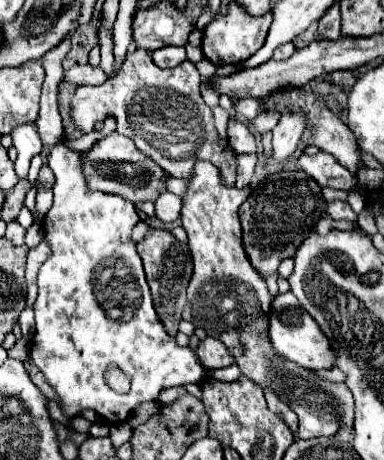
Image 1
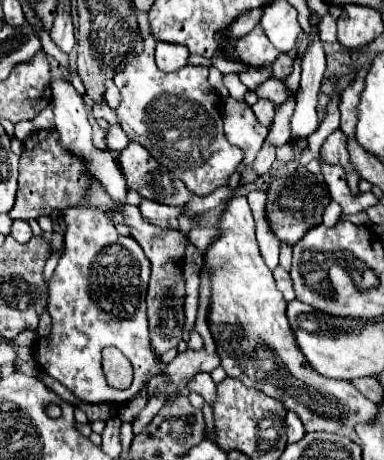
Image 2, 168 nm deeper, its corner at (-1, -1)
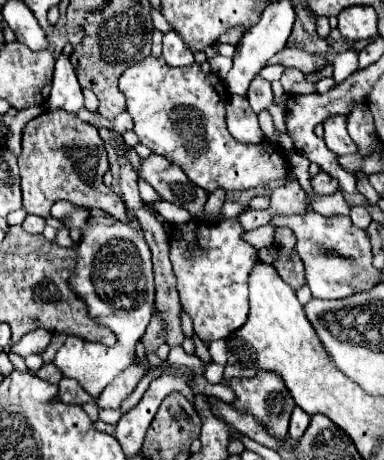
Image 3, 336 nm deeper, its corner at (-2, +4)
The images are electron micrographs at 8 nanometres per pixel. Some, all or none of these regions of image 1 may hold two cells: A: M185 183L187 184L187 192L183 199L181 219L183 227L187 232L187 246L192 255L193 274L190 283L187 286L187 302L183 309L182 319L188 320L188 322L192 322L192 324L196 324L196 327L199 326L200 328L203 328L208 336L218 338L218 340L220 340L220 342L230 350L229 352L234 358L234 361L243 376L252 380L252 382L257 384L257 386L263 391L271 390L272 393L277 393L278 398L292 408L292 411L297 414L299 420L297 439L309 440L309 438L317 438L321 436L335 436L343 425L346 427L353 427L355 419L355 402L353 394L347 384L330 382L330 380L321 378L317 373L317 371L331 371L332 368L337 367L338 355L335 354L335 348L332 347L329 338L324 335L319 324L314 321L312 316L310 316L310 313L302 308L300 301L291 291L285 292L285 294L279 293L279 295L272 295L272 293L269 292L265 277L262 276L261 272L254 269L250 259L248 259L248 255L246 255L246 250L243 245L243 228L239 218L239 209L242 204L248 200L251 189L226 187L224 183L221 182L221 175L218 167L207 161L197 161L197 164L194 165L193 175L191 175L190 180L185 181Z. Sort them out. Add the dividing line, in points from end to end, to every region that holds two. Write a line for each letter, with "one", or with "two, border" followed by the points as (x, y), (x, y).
A: two, border (275, 295), (268, 315), (268, 337), (271, 346), (285, 359), (316, 371)

